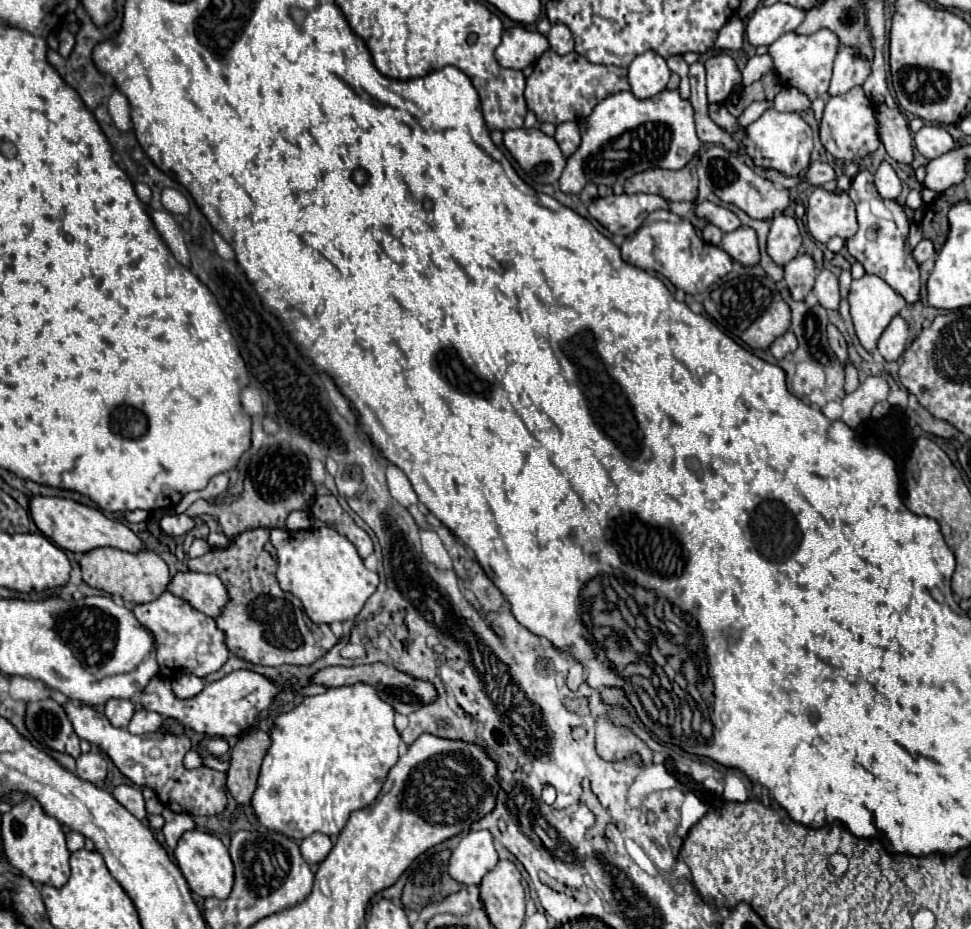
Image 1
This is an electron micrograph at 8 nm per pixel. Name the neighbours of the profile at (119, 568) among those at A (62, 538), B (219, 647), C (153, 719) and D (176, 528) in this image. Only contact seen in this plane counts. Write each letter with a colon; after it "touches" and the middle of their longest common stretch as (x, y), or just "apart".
A: touches (113, 547)
B: touches (150, 601)
C: apart
D: apart

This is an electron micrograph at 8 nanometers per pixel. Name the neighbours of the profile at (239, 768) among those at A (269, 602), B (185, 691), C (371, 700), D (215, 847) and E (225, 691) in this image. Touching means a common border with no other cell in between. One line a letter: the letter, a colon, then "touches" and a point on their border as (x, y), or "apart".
A: apart
B: apart
C: touches (260, 769)
D: apart
E: touches (247, 732)

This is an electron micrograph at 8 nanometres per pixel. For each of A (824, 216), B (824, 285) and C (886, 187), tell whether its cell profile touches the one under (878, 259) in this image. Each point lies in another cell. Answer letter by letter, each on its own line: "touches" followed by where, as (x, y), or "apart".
A: touches (855, 215)
B: apart
C: touches (877, 190)

